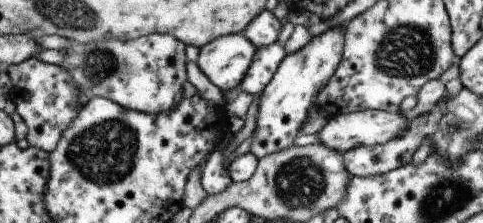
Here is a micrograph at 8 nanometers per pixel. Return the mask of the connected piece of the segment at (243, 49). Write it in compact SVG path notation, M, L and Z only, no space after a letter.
M227 34L198 48L193 62L219 91L237 89L256 49L243 34Z

